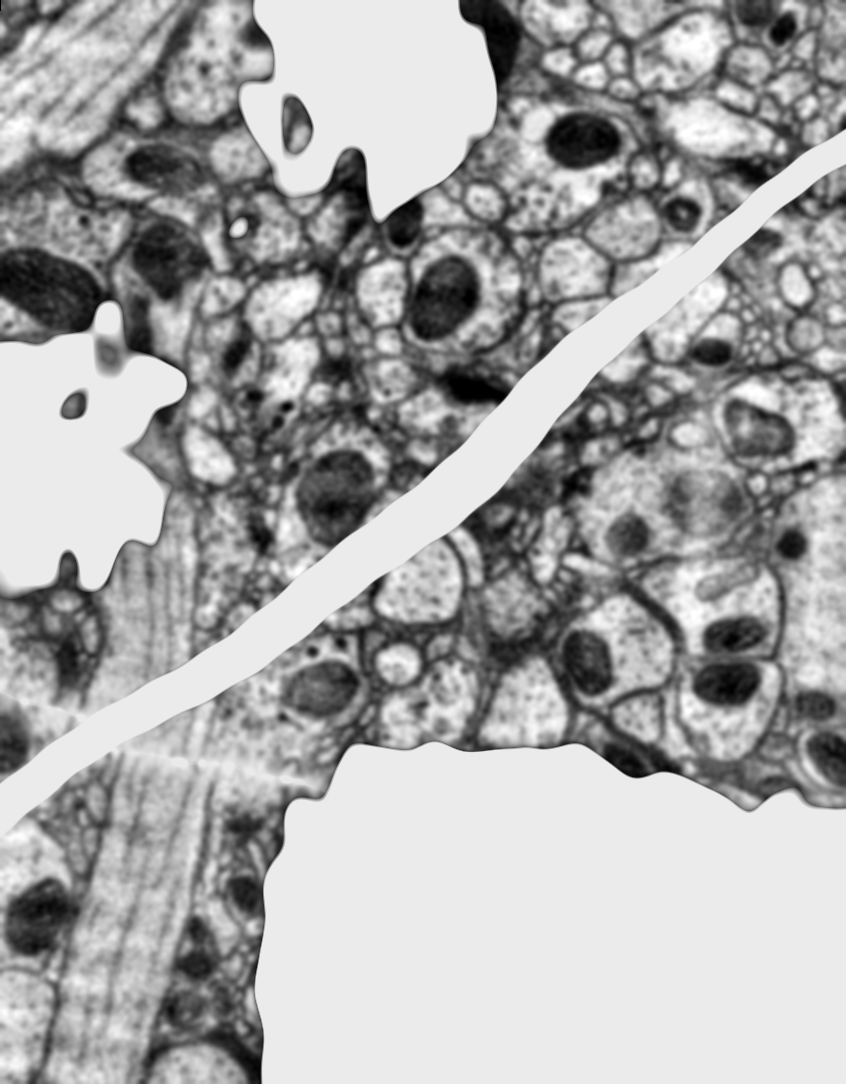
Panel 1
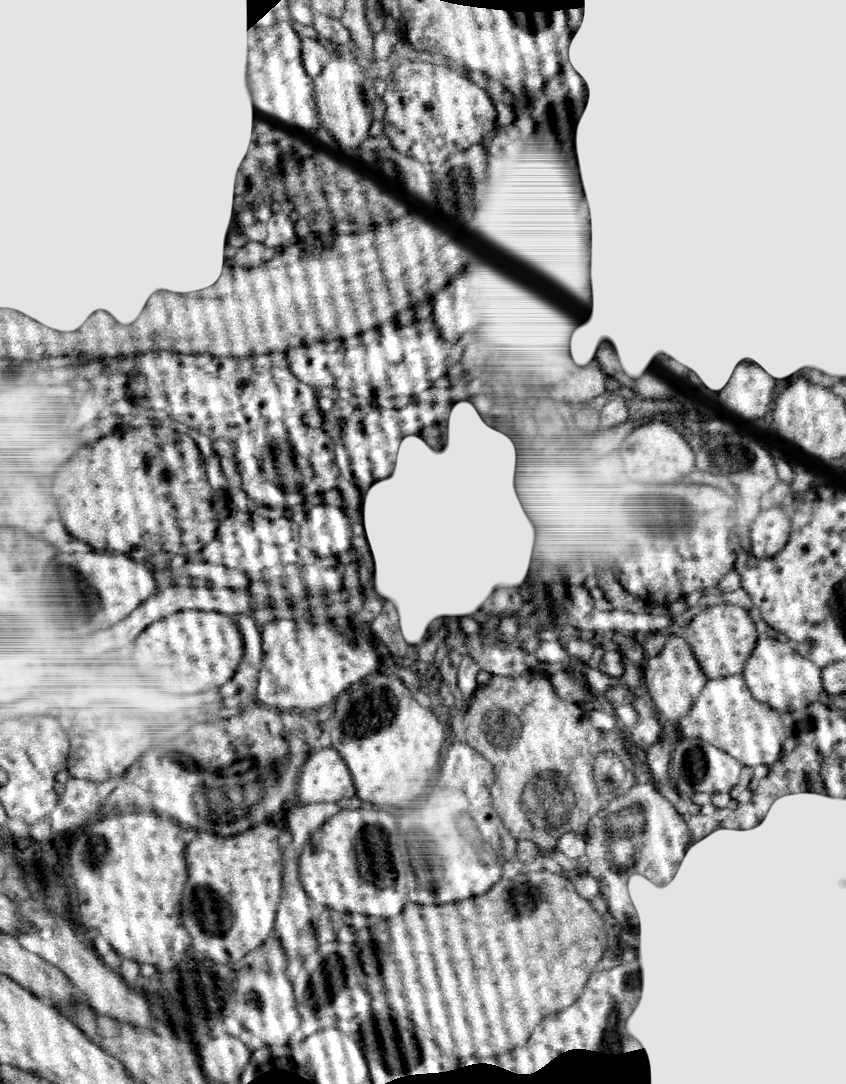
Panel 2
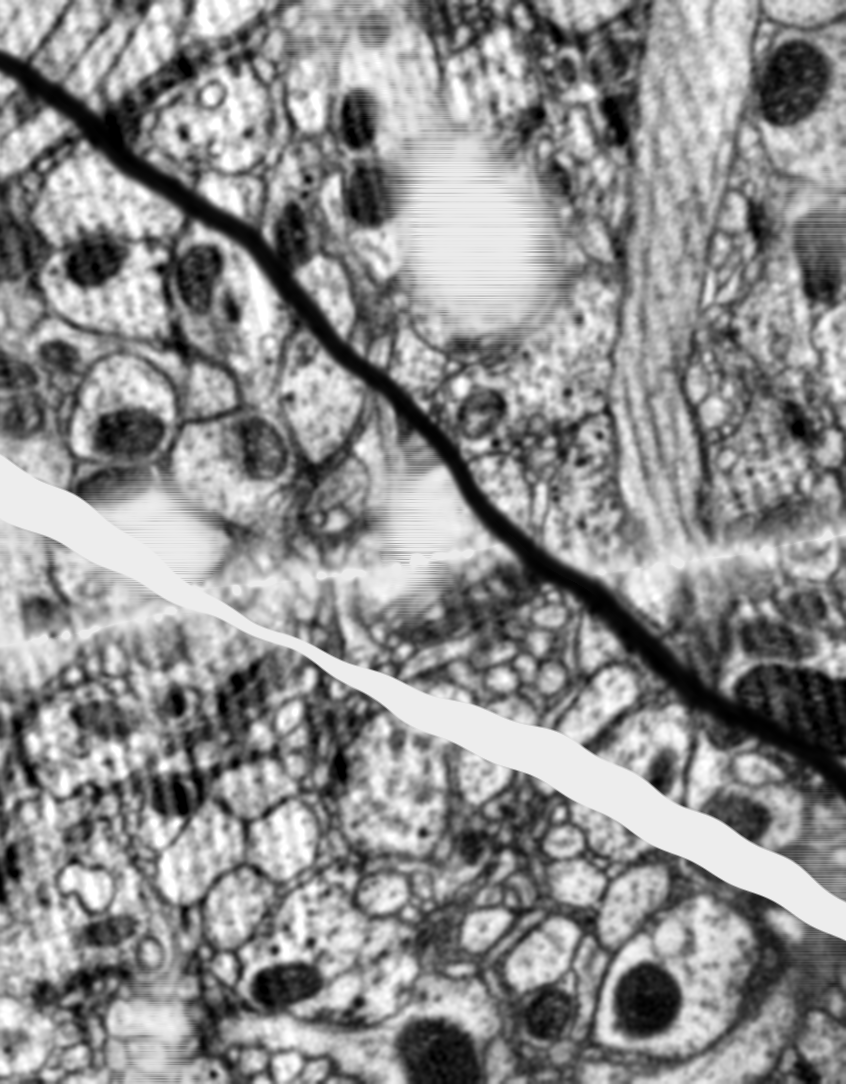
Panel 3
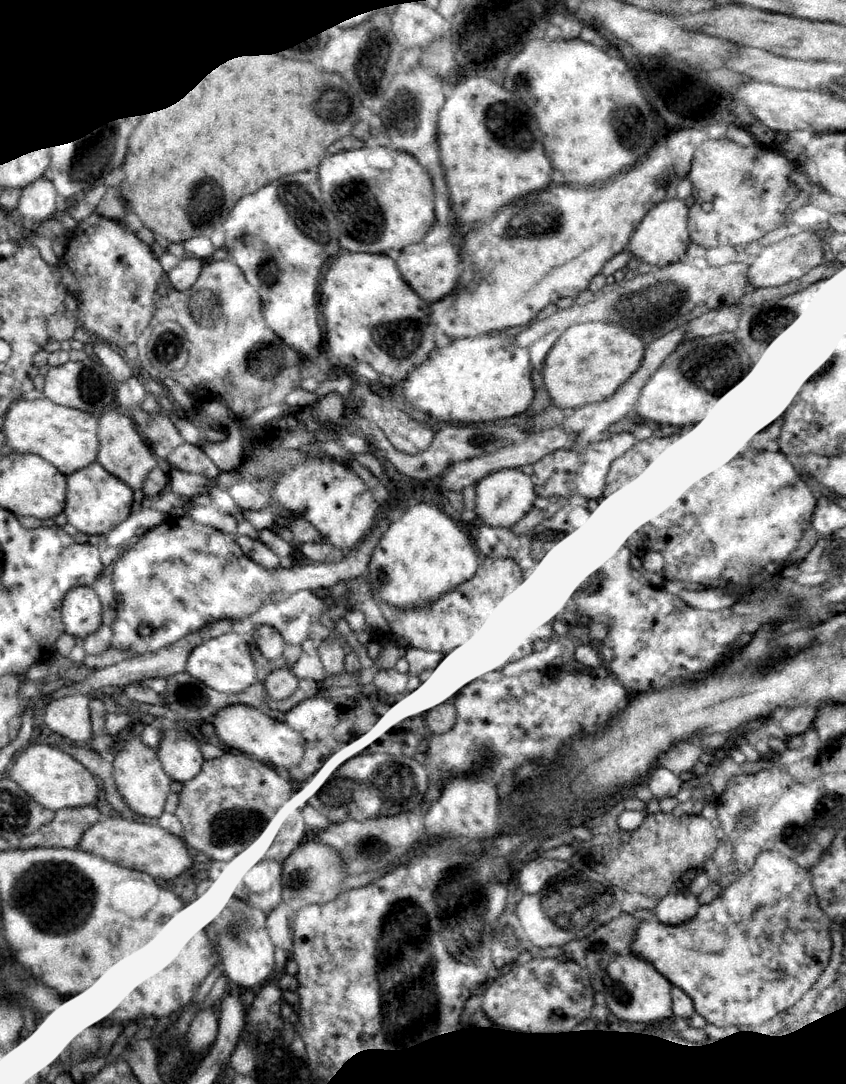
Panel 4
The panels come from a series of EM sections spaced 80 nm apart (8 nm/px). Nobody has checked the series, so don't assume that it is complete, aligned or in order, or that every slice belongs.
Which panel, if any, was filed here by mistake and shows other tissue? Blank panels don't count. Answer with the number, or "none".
none

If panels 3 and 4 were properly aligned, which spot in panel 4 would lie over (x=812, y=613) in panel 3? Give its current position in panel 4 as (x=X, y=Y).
(x=497, y=938)

